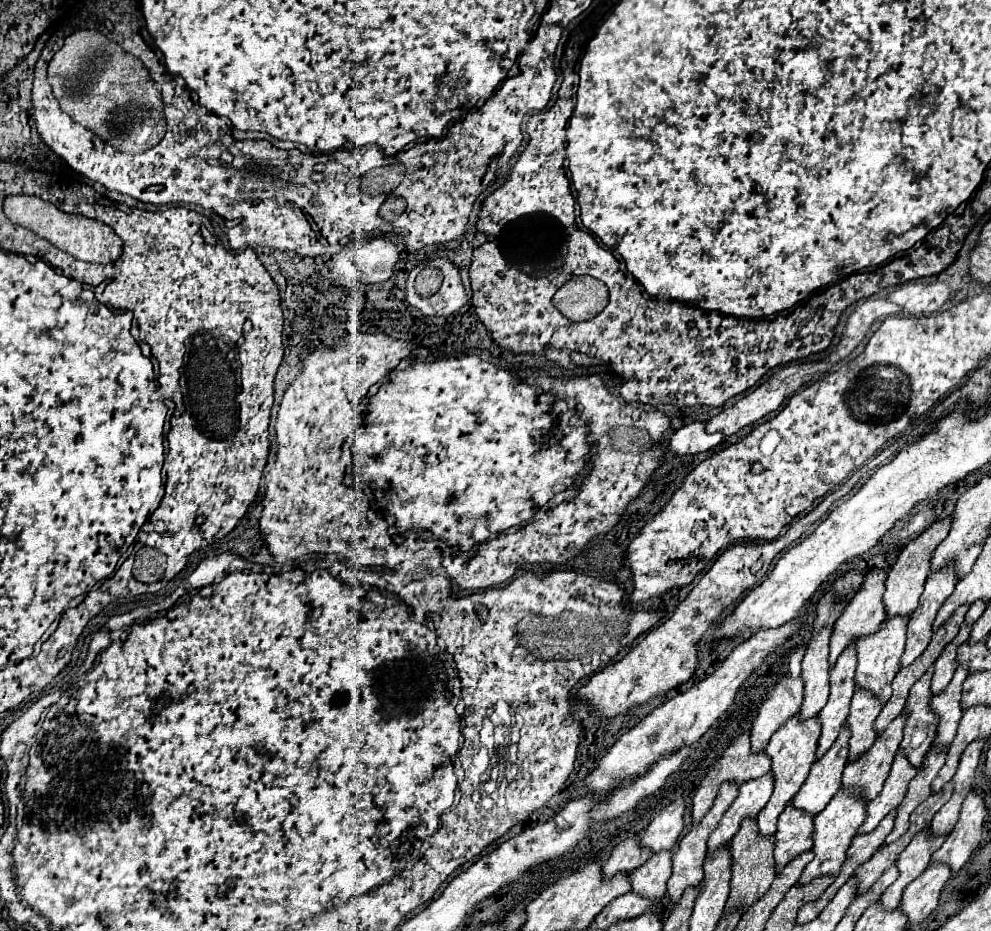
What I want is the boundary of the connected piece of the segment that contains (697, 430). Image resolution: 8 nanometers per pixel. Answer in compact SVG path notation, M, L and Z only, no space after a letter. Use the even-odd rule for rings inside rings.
M694 421L684 425L670 437L670 449L678 455L696 455L714 449L722 441L722 433L706 433L706 423Z

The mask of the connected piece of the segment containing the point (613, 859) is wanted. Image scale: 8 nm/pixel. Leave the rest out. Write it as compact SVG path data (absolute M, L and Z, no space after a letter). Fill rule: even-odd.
M626 839L626 841L622 841L614 847L614 851L612 851L612 855L606 861L602 871L604 871L606 877L612 877L620 871L630 873L632 869L644 865L650 857L652 857L650 849L642 849L638 839Z

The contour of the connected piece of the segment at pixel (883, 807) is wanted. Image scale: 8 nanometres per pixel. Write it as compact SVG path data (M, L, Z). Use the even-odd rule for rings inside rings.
M898 749L896 757L894 757L894 763L892 763L892 769L890 769L890 775L884 783L884 789L882 793L870 801L868 805L868 817L864 821L864 825L860 827L858 833L866 833L866 831L874 831L878 827L878 823L892 811L896 809L900 803L902 803L902 797L906 797L906 789L908 789L908 783L912 781L912 777L918 773L916 767L910 765L910 761L906 759L904 751Z

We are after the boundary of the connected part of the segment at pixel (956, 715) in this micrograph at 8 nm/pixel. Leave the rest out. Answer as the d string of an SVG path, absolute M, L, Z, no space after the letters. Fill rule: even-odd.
M958 665L950 685L932 697L932 709L940 715L940 725L938 725L938 733L936 733L936 741L942 743L944 747L948 747L952 743L952 739L956 737L956 729L958 723L962 719L962 683L968 677L968 669L966 665Z

